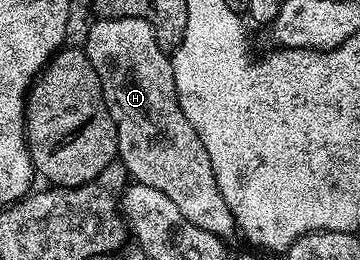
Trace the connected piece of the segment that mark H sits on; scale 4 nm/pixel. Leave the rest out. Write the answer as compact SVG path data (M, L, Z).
M135 17L94 18L92 22L85 35L83 50L99 77L105 104L111 113L113 124L117 127L117 153L120 163L136 182L151 185L151 189L159 189L159 193L175 201L179 213L183 213L183 217L187 217L191 225L199 225L199 229L207 229L207 233L228 240L229 234L235 231L233 214L231 209L227 209L227 201L223 201L223 193L215 181L211 157L207 157L207 149L203 149L203 141L199 141L182 100L181 103L177 100L179 84L173 76L170 56L155 37L155 29L151 29L147 21Z

